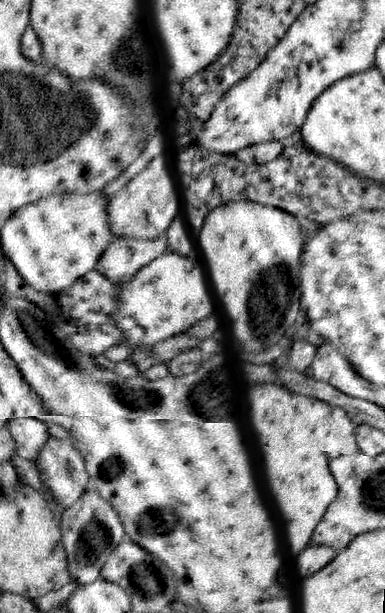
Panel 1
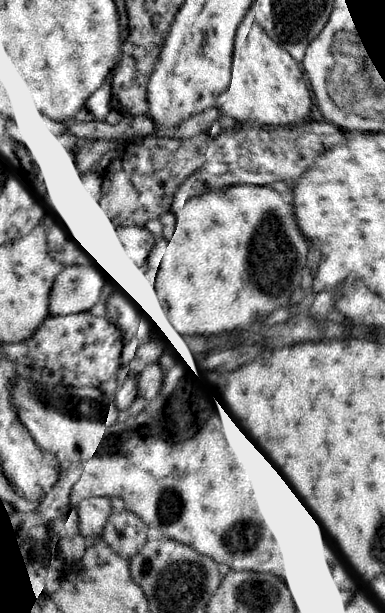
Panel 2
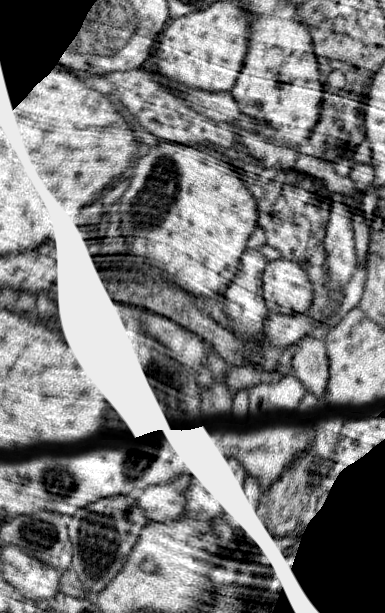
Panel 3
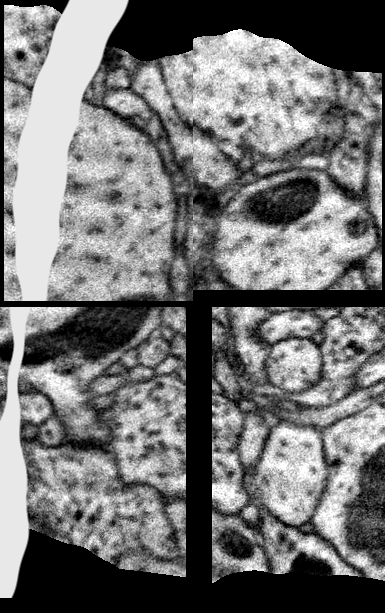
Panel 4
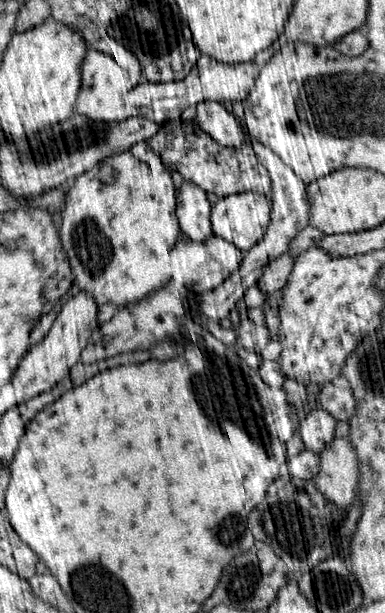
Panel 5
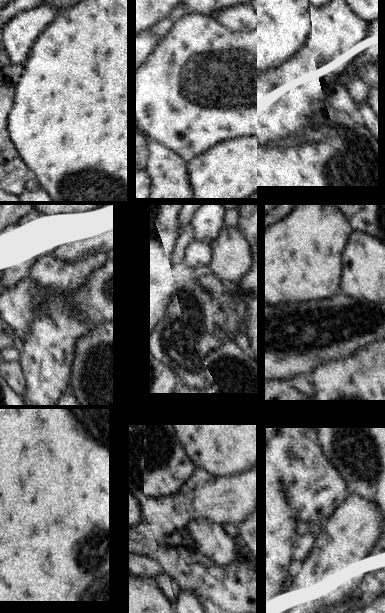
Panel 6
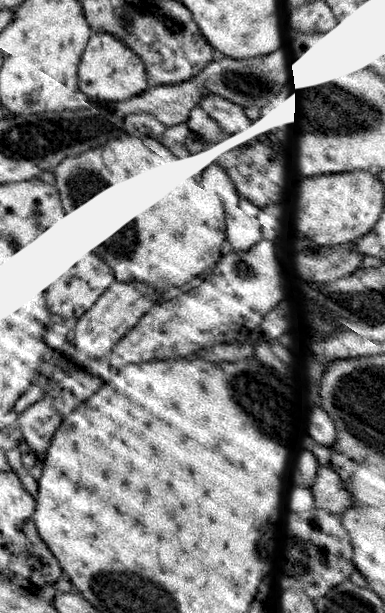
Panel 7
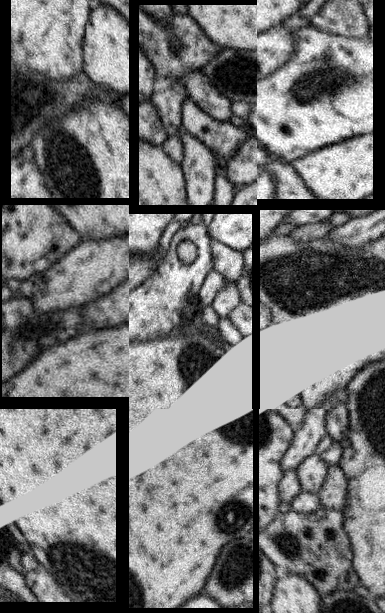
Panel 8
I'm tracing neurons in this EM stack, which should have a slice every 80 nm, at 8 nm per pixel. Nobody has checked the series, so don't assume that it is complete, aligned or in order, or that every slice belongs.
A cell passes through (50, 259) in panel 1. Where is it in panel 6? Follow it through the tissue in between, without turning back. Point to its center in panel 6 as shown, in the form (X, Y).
(235, 169)

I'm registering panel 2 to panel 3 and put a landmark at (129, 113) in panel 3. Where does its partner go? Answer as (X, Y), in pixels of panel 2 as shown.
(320, 160)

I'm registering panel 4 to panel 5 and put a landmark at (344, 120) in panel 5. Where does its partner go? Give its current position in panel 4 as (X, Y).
(381, 486)

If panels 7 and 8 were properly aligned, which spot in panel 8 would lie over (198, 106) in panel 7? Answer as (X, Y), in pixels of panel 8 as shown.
(193, 104)

